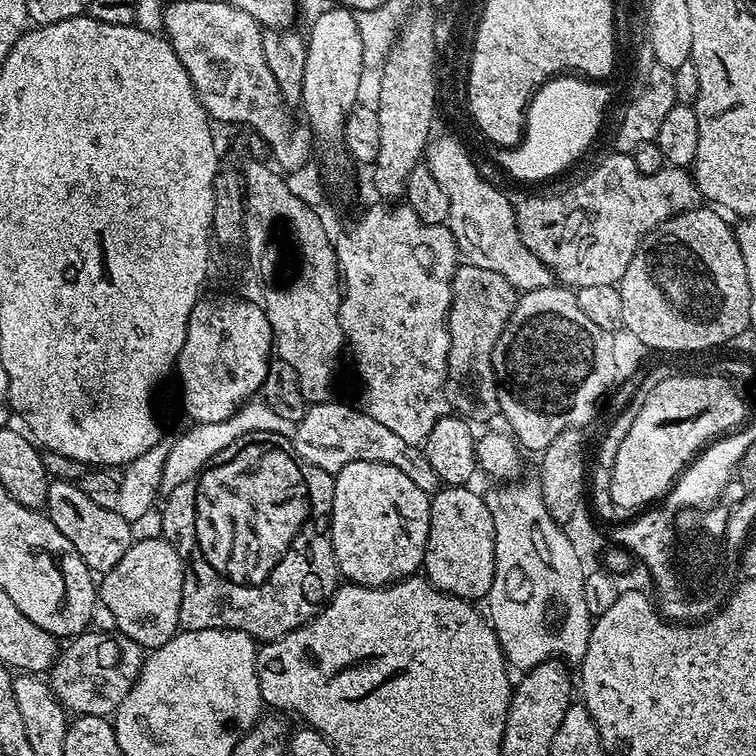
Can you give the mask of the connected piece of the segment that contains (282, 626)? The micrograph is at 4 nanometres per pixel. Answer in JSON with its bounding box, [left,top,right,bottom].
[160,438,336,642]

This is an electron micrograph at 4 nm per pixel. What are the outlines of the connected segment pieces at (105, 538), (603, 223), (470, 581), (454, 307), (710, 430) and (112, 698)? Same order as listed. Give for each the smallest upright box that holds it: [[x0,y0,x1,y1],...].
[[46,479,134,574],[515,155,701,290],[422,486,496,602],[448,262,517,422],[608,374,745,510],[50,630,145,717]]

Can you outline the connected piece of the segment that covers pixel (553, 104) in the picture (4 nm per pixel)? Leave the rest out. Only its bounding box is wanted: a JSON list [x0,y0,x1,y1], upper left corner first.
[499,76,611,182]

